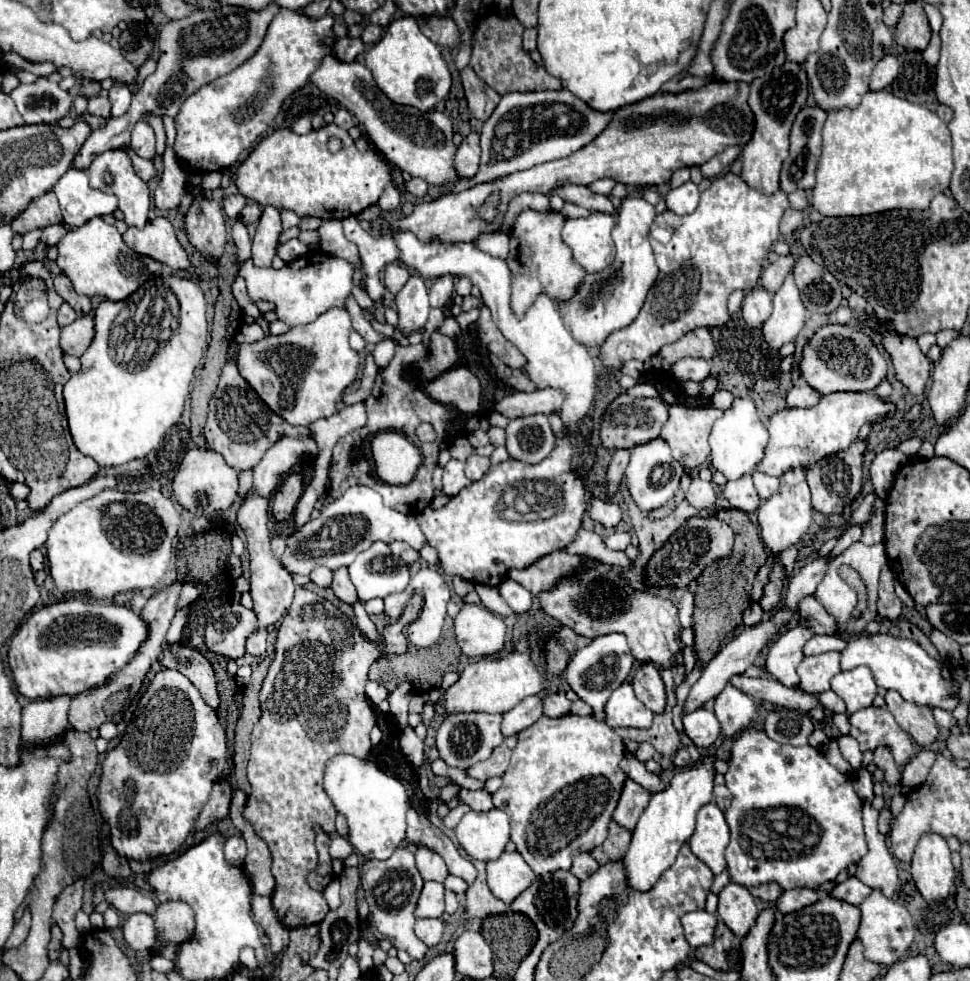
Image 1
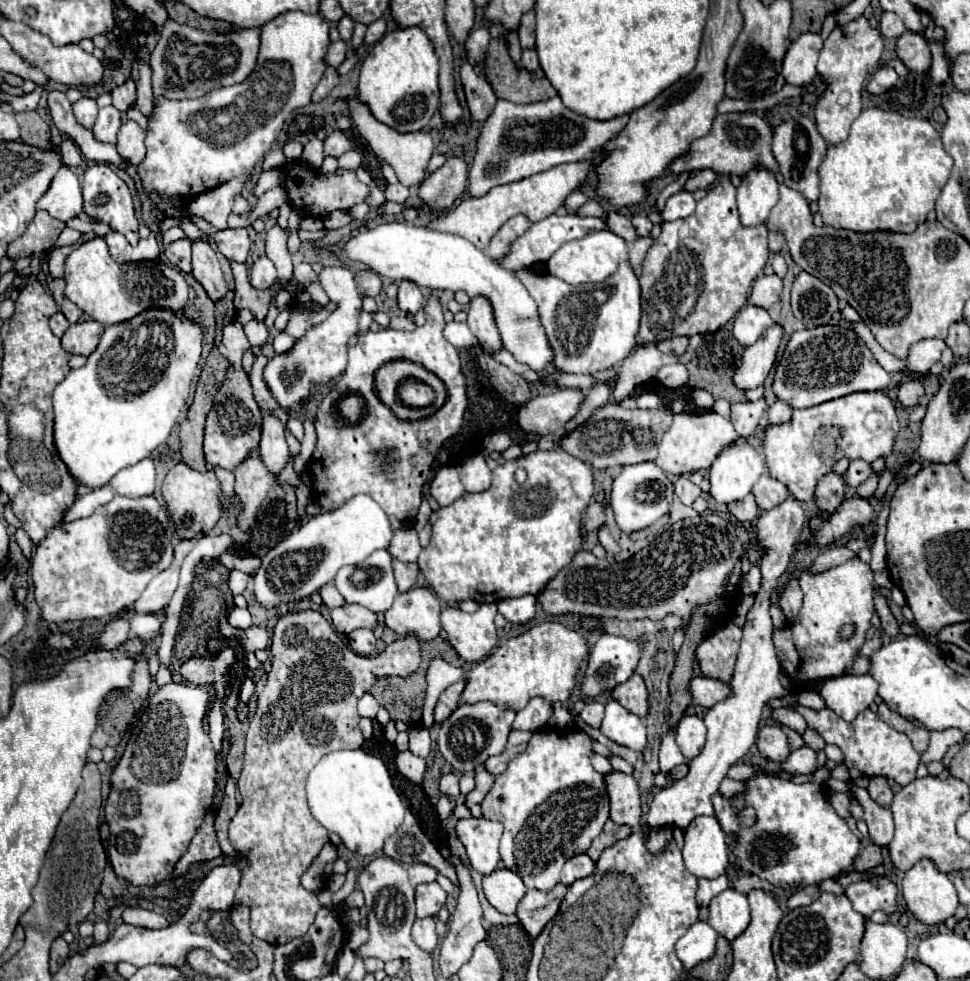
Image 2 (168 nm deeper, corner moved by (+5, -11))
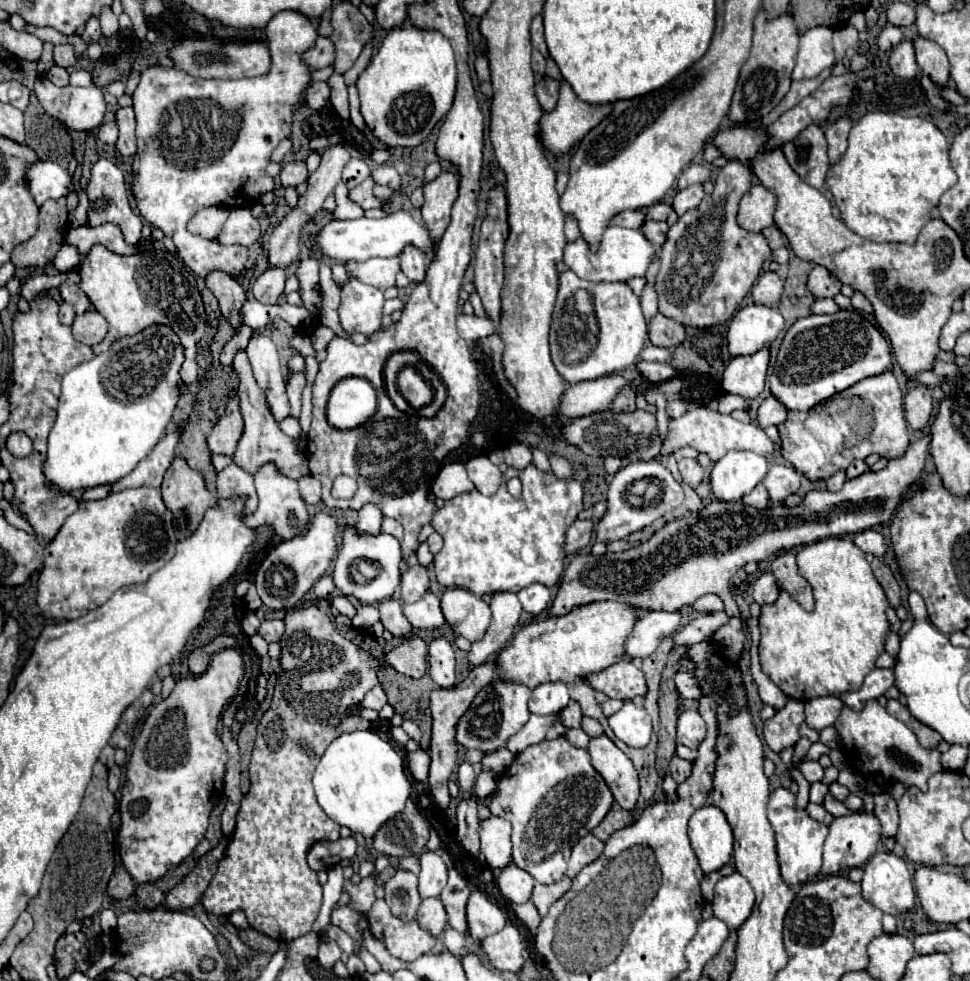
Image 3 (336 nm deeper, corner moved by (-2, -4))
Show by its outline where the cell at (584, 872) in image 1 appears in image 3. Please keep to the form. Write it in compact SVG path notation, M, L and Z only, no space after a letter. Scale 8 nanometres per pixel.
M587 834L585 838L581 838L575 846L573 846L573 852L571 852L571 858L569 858L569 868L567 868L567 876L573 878L577 876L587 864L595 862L603 852L603 842L597 840L593 834Z

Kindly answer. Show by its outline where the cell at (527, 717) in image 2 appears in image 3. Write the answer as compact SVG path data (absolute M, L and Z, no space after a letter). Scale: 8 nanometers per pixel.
M541 684L533 690L529 698L529 712L531 714L557 714L569 704L569 692L565 684Z

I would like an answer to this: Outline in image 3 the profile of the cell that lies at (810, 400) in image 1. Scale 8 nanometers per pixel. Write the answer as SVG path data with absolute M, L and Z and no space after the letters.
M769 396L761 406L759 406L759 416L757 416L757 424L761 426L761 428L765 428L765 426L771 426L771 424L781 424L781 422L785 422L785 418L787 418L787 408L781 404L781 402L777 402L777 398L773 398L773 396Z

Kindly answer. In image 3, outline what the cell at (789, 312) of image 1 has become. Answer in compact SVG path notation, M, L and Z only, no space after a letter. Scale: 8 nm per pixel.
M769 346L757 350L757 354L733 358L723 374L723 390L729 394L741 394L755 398L763 392L769 366Z

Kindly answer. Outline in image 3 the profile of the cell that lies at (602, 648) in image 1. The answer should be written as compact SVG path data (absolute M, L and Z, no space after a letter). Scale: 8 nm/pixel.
M647 612L633 626L633 634L625 640L625 656L629 658L649 658L661 640L669 636L679 626L679 612Z

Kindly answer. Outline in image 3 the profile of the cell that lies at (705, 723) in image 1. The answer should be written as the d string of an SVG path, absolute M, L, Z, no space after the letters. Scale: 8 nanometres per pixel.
M685 710L677 722L677 742L689 748L697 748L707 736L705 720L697 710Z

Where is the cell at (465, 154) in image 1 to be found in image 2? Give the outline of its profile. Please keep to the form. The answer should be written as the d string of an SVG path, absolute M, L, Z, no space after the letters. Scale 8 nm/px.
M450 157L440 169L430 173L418 187L418 197L430 211L446 211L464 193L468 181L466 163L460 157Z

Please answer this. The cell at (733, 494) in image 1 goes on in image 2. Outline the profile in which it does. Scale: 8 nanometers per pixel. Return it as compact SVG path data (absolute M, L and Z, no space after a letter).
M746 495L742 501L734 501L728 505L728 511L740 521L740 523L748 523L752 521L756 515L758 515L758 505L756 505L756 499L754 495Z

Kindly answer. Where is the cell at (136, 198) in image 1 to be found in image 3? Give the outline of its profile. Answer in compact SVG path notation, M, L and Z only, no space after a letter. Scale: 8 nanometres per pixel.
M101 158L93 164L89 186L87 186L87 196L89 196L89 226L99 226L99 224L111 222L111 224L121 226L121 230L125 234L125 242L137 244L141 240L143 222L129 206L129 196L127 196L123 172L111 160Z

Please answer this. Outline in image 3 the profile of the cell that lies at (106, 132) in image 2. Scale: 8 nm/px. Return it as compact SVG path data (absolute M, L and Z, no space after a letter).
M113 120L103 122L101 128L97 130L97 138L99 138L103 144L109 144L109 146L113 146L113 144L117 142L117 134L119 134L119 130L117 130L117 124L115 124Z

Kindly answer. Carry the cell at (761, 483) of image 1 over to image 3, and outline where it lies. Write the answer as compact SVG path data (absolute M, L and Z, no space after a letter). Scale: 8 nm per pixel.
M771 464L767 476L763 478L763 486L769 492L771 502L781 504L789 494L795 494L801 486L801 476L793 466L787 464Z

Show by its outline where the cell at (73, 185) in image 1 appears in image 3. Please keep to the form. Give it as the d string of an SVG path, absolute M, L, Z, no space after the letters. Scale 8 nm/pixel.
M39 160L31 164L27 168L27 180L29 192L35 198L37 206L41 206L45 200L57 200L75 192L75 176L57 162Z

